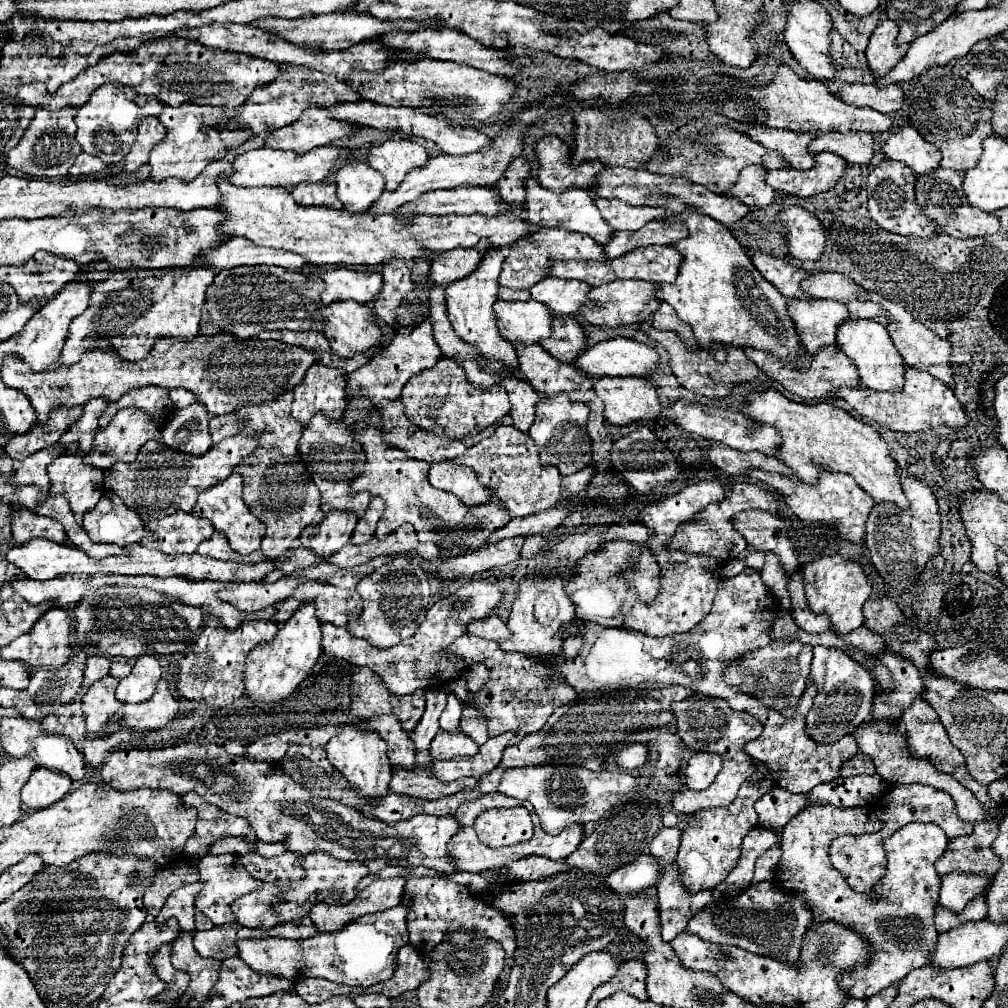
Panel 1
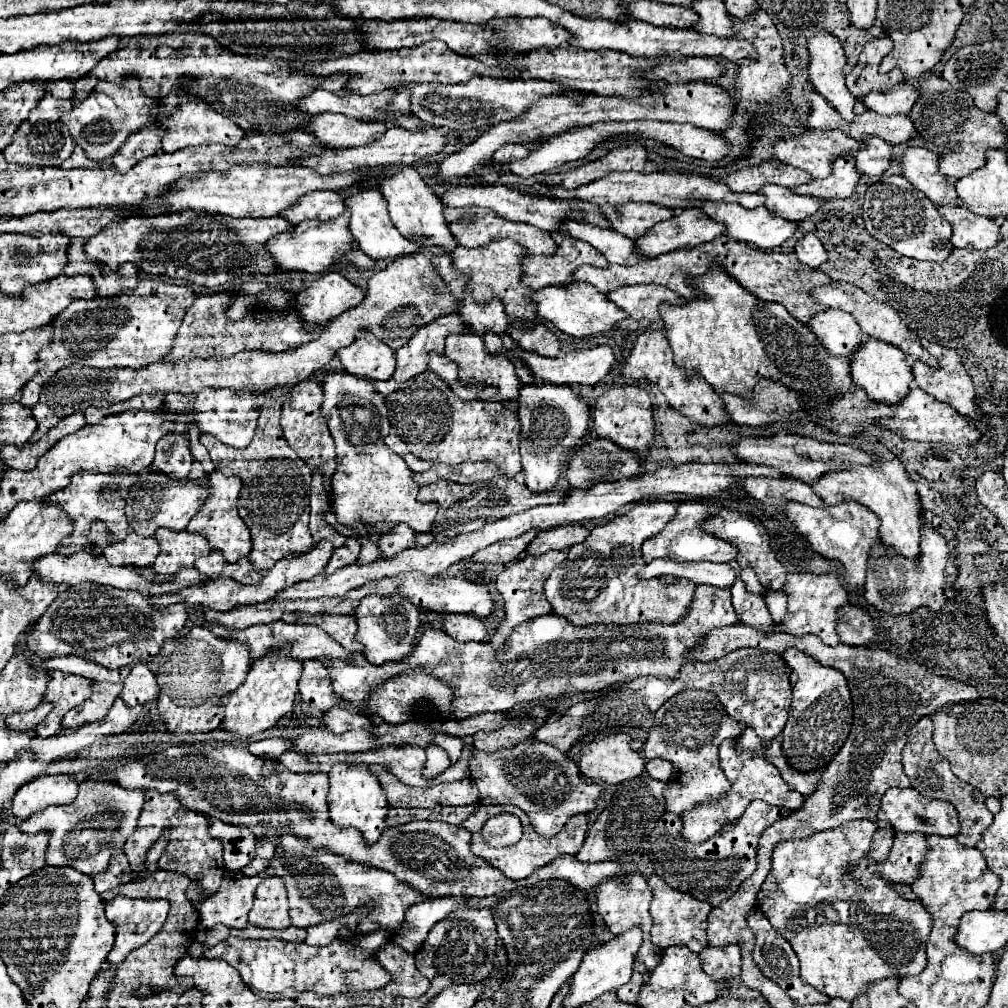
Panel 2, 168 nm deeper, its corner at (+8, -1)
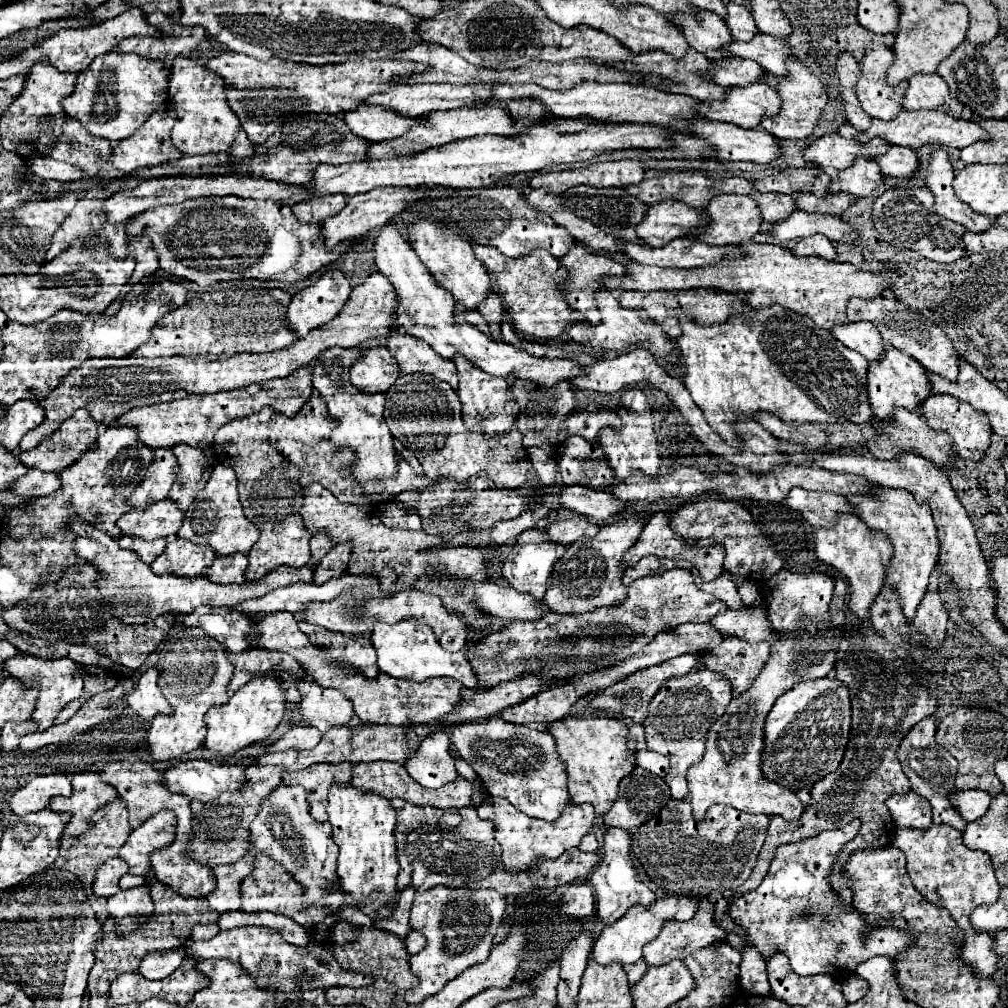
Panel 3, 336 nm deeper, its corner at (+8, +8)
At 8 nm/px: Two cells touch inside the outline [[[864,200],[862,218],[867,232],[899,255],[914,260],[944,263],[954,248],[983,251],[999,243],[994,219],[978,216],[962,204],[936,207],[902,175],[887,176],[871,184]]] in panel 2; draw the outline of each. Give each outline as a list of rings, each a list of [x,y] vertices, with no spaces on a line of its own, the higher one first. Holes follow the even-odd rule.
[[[902,175],[887,176],[871,184],[865,192],[864,200],[864,226],[880,243],[890,246],[899,255],[914,260],[944,263],[950,257],[954,249],[950,241],[951,224],[940,216],[938,207]]]
[[[944,204],[942,207],[938,207],[940,216],[947,220],[952,227],[951,244],[957,249],[973,248],[976,250],[986,250],[988,248],[994,247],[999,243],[1000,235],[998,231],[997,224],[995,224],[994,219],[986,218],[985,216],[978,216],[977,214],[971,212],[969,208],[965,205],[949,205]]]

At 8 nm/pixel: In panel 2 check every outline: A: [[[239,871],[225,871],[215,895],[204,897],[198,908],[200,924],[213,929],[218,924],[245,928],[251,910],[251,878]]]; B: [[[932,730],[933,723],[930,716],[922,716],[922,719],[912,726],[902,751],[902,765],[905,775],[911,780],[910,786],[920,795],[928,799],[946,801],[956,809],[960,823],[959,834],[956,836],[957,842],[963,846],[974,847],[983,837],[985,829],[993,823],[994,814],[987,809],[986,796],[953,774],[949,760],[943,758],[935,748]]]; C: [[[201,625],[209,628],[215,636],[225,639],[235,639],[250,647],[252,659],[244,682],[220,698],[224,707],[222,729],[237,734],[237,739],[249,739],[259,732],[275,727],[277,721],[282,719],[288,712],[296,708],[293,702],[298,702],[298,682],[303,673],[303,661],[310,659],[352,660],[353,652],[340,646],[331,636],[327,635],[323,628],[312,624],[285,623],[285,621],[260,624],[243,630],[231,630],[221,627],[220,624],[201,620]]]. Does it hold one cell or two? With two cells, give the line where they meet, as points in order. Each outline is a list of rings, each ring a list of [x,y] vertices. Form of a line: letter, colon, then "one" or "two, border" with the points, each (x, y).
A: one
B: one
C: two, border (252, 661), (282, 642), (289, 642), (291, 644), (289, 653), (301, 661)

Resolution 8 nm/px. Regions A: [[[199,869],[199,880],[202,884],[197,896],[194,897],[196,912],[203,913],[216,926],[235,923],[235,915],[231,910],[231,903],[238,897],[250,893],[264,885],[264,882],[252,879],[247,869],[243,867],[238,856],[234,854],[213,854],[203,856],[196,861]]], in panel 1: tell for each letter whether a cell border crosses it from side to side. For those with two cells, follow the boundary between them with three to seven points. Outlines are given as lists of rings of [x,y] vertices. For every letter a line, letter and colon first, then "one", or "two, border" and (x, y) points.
A: one

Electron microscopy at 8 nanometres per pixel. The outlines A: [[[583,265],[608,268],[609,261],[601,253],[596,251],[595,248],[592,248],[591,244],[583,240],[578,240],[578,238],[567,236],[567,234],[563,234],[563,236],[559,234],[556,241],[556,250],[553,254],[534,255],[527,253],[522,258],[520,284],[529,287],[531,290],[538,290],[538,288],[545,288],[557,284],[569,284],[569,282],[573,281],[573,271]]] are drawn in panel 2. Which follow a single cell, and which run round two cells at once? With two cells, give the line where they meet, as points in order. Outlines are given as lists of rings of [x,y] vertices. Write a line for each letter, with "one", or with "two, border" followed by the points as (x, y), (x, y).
A: one

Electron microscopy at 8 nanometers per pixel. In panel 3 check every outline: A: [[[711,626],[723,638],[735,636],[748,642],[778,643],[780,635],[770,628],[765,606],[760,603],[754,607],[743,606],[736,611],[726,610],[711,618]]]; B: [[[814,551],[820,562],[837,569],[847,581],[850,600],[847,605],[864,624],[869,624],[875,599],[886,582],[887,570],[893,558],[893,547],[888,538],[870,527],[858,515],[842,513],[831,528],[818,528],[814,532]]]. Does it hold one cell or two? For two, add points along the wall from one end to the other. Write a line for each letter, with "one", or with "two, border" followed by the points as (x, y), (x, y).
A: one
B: one

